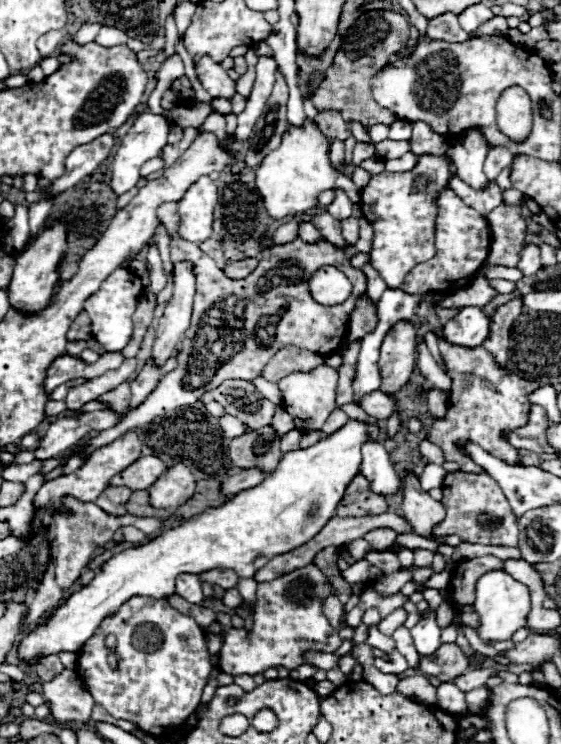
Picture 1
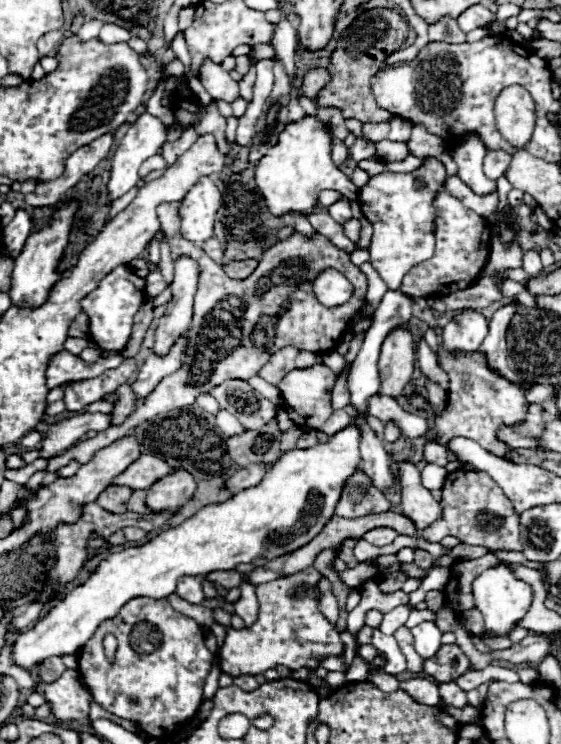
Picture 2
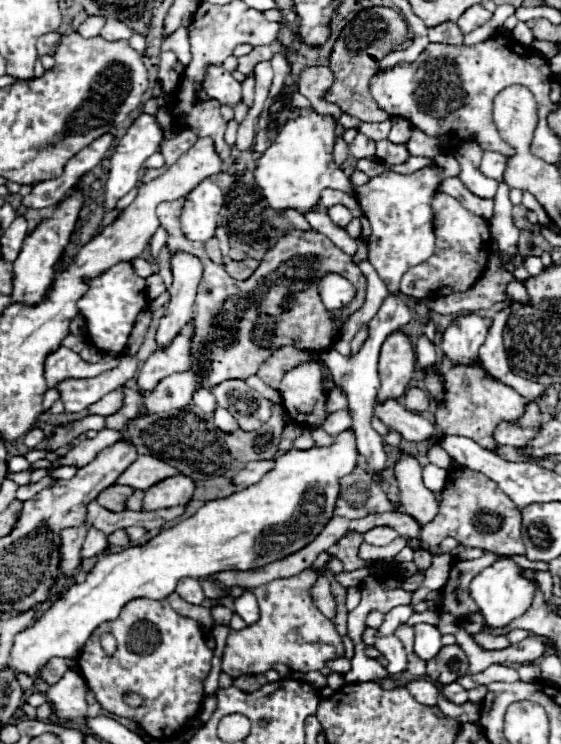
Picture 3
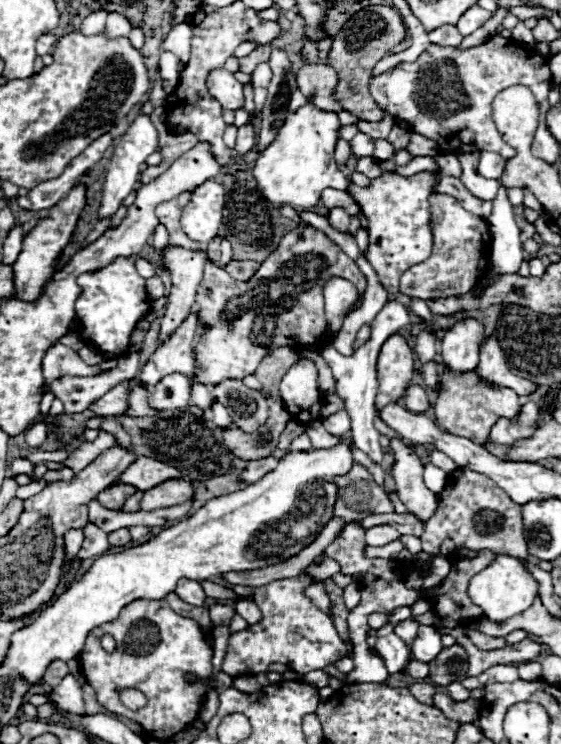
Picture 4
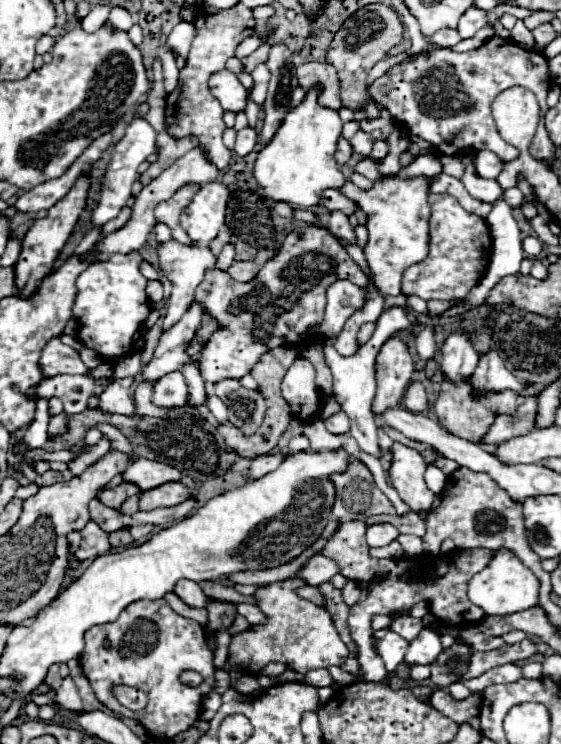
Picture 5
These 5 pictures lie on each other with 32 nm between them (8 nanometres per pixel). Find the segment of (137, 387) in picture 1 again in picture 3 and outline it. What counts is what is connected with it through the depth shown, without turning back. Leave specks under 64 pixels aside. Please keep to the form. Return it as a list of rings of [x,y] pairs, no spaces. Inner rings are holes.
[[[190,320],[180,334],[166,346],[156,350],[140,368],[140,376],[136,378],[138,390],[148,394],[164,376],[175,372],[189,371],[192,366],[192,334],[194,334],[194,320]]]

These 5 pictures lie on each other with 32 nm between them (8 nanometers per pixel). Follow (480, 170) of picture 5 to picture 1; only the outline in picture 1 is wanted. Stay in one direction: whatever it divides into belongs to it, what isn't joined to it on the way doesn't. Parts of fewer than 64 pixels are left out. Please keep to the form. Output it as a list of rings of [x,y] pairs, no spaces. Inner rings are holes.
[[[490,148],[484,160],[484,174],[488,180],[496,180],[500,172],[512,162],[512,154],[506,148]]]

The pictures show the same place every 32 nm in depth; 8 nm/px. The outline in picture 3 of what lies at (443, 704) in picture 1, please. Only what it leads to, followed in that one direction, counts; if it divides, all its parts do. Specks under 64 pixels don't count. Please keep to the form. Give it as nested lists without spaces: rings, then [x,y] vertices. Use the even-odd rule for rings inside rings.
[[[458,682],[444,686],[442,688],[442,694],[448,696],[448,700],[452,700],[454,704],[464,704],[468,700],[468,692]]]

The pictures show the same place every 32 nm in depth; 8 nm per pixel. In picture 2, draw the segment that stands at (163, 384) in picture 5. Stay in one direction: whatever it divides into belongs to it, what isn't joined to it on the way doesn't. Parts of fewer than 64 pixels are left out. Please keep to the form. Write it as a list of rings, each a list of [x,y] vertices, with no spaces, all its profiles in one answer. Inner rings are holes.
[[[164,202],[158,206],[160,224],[168,236],[168,246],[172,250],[172,258],[178,256],[192,256],[200,264],[200,280],[198,292],[194,300],[194,316],[188,332],[188,350],[186,350],[186,366],[166,378],[160,380],[156,390],[138,404],[136,412],[118,428],[108,428],[98,432],[98,436],[88,438],[66,450],[62,456],[48,460],[48,472],[54,472],[68,462],[76,460],[86,464],[92,456],[110,446],[112,442],[120,440],[128,434],[130,428],[138,426],[144,420],[160,416],[162,412],[182,410],[184,406],[194,404],[194,398],[200,392],[208,392],[222,384],[224,380],[248,380],[260,372],[260,368],[268,362],[268,358],[284,348],[284,346],[298,346],[300,350],[310,352],[328,352],[340,342],[340,336],[352,318],[352,314],[362,306],[366,296],[366,276],[360,272],[358,266],[350,262],[350,256],[336,248],[326,236],[314,234],[312,238],[294,232],[290,238],[280,240],[276,246],[264,252],[258,268],[246,280],[232,280],[218,266],[214,260],[206,256],[200,244],[186,240],[180,234],[180,204],[182,202]],[[326,268],[334,268],[342,272],[354,284],[354,296],[348,304],[340,308],[326,308],[318,302],[312,282],[314,278],[324,272]],[[238,296],[238,298],[228,298]]]

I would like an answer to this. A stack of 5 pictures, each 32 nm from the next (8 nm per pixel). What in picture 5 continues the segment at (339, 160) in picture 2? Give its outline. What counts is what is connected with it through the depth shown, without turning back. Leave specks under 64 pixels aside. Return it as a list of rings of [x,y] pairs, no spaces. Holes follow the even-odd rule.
[[[340,138],[338,148],[336,148],[336,154],[334,154],[336,162],[342,166],[342,164],[346,164],[346,162],[350,160],[350,156],[352,156],[352,146],[350,146],[350,142],[348,142],[346,138]]]

